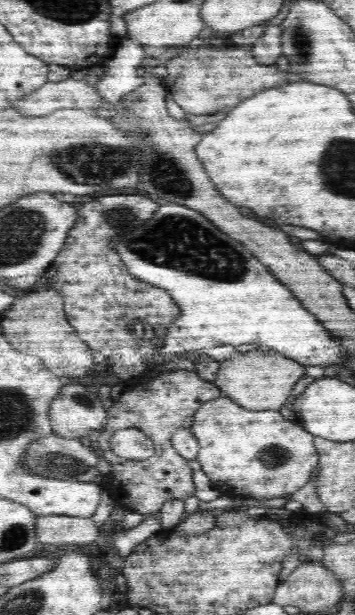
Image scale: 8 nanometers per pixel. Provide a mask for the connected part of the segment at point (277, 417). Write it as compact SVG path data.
M223 395L219 398L204 402L198 408L198 411L193 415L193 425L191 425L190 430L191 433L193 433L193 437L195 437L200 444L200 452L194 465L200 467L203 472L207 474L207 476L213 482L215 489L221 493L221 496L230 498L238 497L242 499L289 498L299 489L307 485L309 478L311 478L311 473L313 472L314 468L318 466L319 454L314 446L315 438L309 432L305 431L301 425L290 422L289 420L285 420L285 417L283 417L278 410L254 411L253 409L243 408L234 400L231 400L229 397Z

